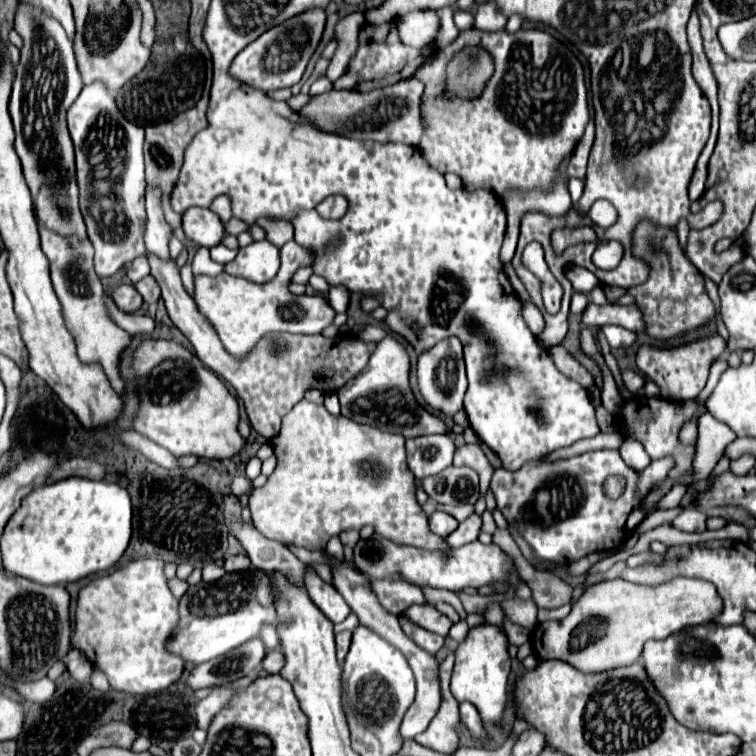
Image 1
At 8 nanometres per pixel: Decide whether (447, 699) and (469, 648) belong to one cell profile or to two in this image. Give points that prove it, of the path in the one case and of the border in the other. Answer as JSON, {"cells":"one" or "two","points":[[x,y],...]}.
{"cells":"two","points":[[454,653],[456,661],[454,661],[450,691],[452,691],[456,701],[459,702]]}

